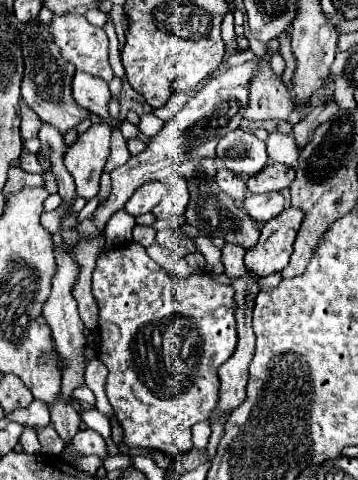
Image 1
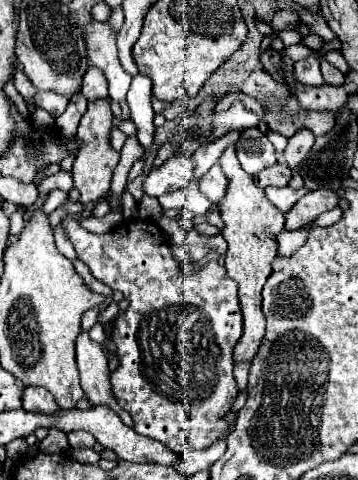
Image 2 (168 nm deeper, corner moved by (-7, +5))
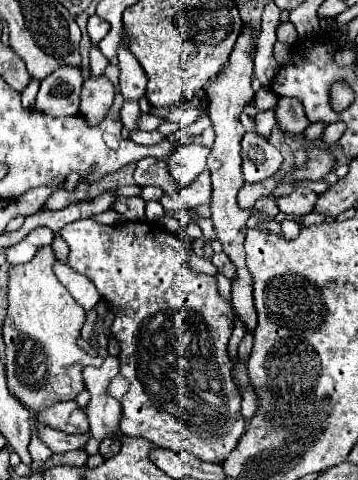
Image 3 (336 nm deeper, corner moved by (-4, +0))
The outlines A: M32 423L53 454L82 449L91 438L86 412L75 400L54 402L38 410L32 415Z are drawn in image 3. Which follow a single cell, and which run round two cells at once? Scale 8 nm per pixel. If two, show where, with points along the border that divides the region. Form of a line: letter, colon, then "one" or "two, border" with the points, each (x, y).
A: two, border (33, 423), (40, 422), (67, 433), (88, 432)

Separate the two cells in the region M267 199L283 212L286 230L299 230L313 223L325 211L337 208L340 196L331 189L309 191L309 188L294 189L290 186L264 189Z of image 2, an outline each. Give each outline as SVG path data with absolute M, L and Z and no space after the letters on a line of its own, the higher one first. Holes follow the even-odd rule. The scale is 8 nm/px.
M290 186L285 187L268 187L264 189L267 199L277 207L278 210L283 212L289 212L291 208L298 202L299 199L307 195L309 188L302 186L302 188L294 189Z
M331 189L308 192L296 202L289 212L284 214L286 218L285 229L299 230L299 228L313 223L323 212L337 208L340 204L340 198L337 191Z

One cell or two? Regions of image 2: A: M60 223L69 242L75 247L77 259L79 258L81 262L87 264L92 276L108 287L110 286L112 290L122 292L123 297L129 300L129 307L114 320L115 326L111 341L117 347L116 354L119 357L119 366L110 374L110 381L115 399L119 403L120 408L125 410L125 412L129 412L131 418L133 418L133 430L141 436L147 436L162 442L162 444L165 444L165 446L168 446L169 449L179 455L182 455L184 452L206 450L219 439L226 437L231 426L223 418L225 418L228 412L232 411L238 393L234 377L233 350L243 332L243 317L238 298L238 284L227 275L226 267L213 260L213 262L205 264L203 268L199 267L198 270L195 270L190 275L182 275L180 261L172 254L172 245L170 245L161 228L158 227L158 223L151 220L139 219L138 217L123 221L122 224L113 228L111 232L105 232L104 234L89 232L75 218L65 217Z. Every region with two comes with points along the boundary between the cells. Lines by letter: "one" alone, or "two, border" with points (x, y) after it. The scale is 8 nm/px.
A: one

